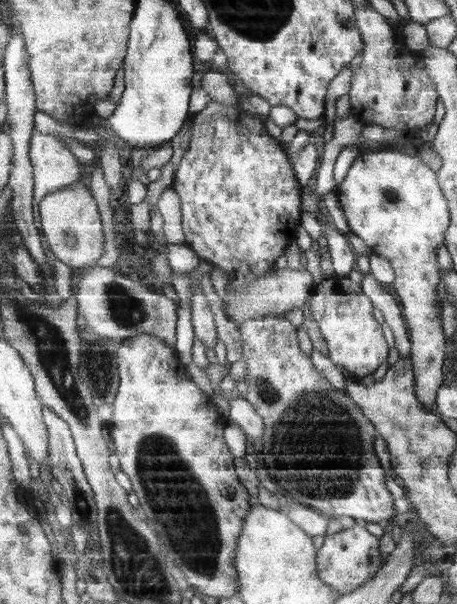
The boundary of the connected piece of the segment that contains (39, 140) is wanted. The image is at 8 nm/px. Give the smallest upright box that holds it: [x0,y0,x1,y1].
[29,130,81,204]

